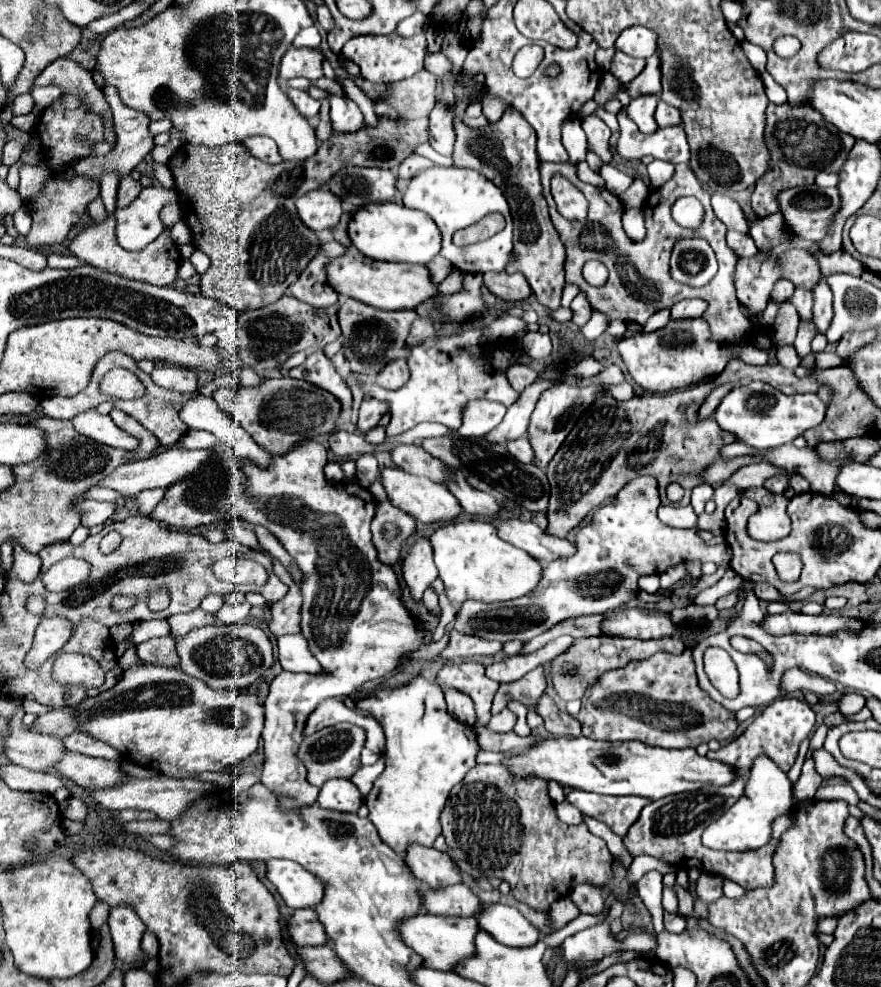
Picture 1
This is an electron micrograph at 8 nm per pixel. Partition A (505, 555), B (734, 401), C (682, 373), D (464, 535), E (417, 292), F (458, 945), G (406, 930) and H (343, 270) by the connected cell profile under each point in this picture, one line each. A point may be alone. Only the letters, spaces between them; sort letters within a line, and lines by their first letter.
A D
B
C
E H
F G

